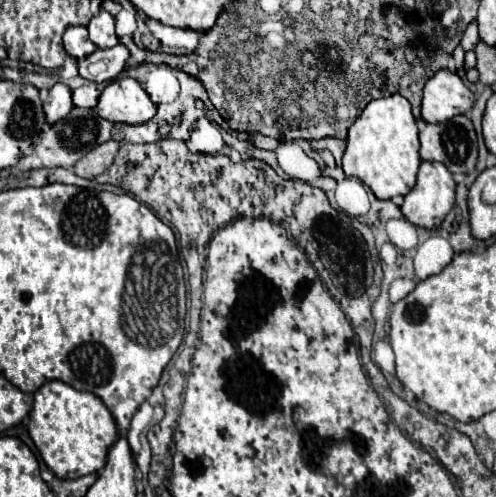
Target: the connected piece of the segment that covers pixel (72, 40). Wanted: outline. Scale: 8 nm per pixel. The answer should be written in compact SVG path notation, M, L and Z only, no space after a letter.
M70 26L64 32L64 48L72 58L86 58L96 50L92 40L88 38L88 28L86 26Z

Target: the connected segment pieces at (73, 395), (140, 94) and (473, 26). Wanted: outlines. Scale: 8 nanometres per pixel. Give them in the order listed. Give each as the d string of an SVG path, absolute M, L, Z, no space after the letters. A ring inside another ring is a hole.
M50 380L34 392L28 432L46 466L62 480L102 470L108 450L118 440L118 426L106 404L96 394L74 390L60 380Z
M118 78L102 90L96 112L110 122L142 124L156 114L156 104L134 78Z
M470 22L468 28L466 28L466 32L464 32L464 36L462 36L460 44L462 44L464 50L474 50L474 46L478 44L478 40L480 40L480 36L478 36L478 24Z

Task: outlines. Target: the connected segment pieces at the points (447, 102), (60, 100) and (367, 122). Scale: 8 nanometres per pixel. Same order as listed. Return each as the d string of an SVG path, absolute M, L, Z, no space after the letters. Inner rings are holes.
M438 70L424 86L422 118L430 124L466 114L472 106L474 94L456 72Z
M56 84L50 88L50 94L44 102L44 112L46 112L46 122L54 124L60 118L66 118L70 110L74 108L72 104L72 92L66 84Z
M392 94L388 98L372 100L350 126L346 142L348 146L342 158L344 174L360 178L376 198L406 196L414 188L422 160L418 156L418 126L412 116L412 106L404 96Z

